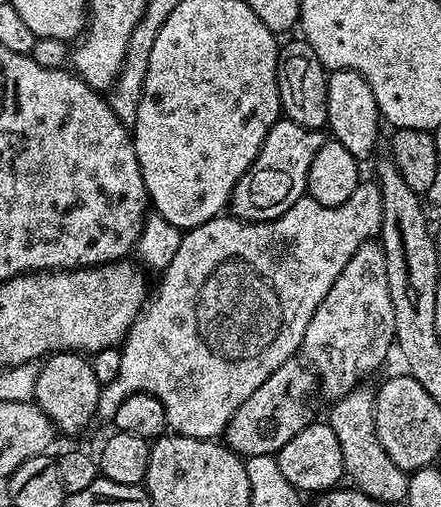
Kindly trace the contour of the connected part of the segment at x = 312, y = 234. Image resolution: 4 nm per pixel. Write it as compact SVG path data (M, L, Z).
M361 181L358 188L350 195L350 200L346 204L337 206L323 206L307 196L299 198L285 214L278 216L269 222L242 222L235 216L221 216L202 224L198 228L187 231L181 237L178 244L178 252L174 252L174 260L162 271L164 278L160 282L160 288L155 289L154 297L141 310L139 318L132 325L122 343L120 355L122 356L122 368L118 368L118 376L110 380L103 387L100 399L96 402L96 414L102 421L111 423L118 412L118 404L122 400L129 398L131 394L154 394L158 400L162 400L162 408L166 408L166 420L168 430L173 434L181 434L187 438L207 438L216 440L223 435L224 428L232 418L232 413L246 400L252 393L258 392L261 384L275 372L283 362L289 361L292 354L297 353L298 344L303 343L306 324L314 316L318 304L330 292L334 280L338 280L338 272L346 268L346 260L354 256L354 252L362 243L375 239L380 233L382 224L382 196L380 188L375 181Z

